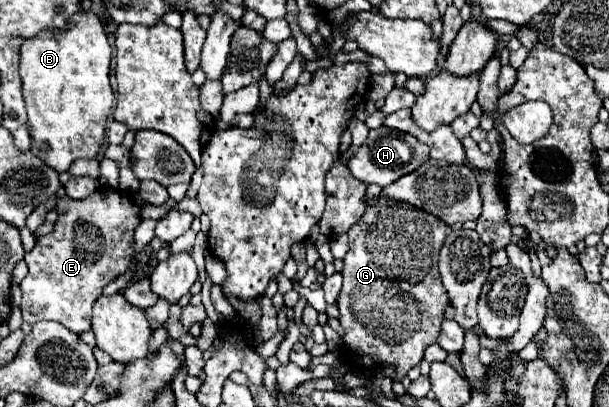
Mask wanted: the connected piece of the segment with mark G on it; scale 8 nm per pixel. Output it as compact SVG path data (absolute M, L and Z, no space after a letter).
M382 195L366 201L362 219L348 231L350 249L344 257L344 285L338 295L340 323L346 329L342 341L350 357L370 359L378 365L392 363L396 369L394 381L406 377L408 371L422 361L426 347L432 345L440 333L444 309L448 307L448 295L438 273L438 253L446 233L450 233L450 227L438 217Z

